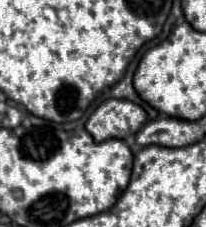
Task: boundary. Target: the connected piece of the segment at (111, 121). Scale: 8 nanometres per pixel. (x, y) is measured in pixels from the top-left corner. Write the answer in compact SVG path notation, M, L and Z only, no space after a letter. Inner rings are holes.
M107 99L87 119L85 129L93 137L95 143L101 143L105 139L131 139L145 123L147 123L147 113L139 105L135 105L127 99Z

